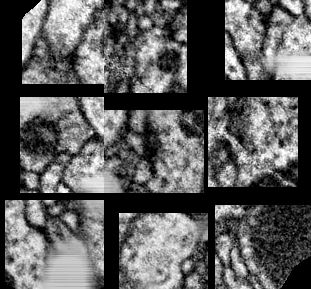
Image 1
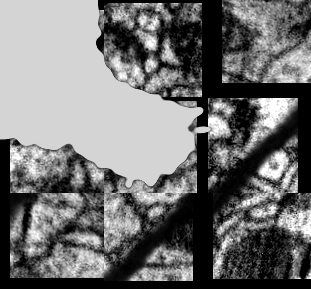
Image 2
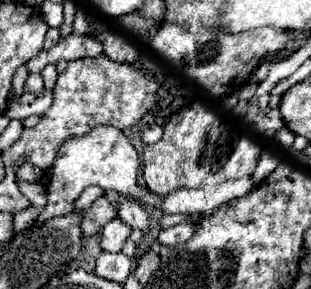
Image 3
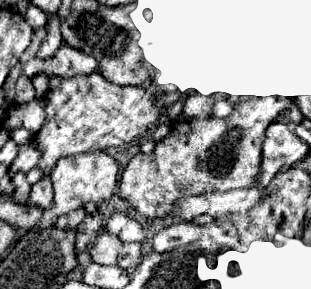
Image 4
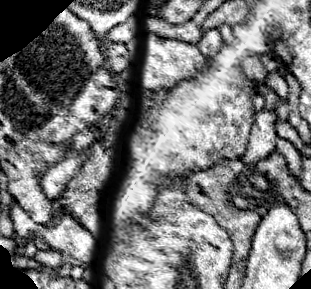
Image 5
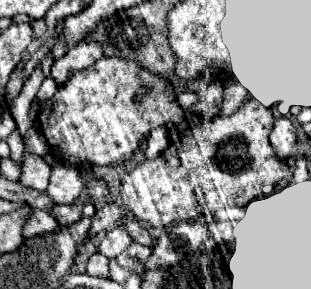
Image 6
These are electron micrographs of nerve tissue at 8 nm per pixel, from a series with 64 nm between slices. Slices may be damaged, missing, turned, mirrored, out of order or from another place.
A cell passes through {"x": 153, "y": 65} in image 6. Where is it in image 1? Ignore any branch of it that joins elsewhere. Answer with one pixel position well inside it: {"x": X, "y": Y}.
{"x": 39, "y": 118}

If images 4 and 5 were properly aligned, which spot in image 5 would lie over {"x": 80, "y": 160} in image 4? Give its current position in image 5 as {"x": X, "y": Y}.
{"x": 182, "y": 80}

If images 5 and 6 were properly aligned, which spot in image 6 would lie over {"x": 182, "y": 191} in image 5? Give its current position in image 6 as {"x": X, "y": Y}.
{"x": 163, "y": 72}

